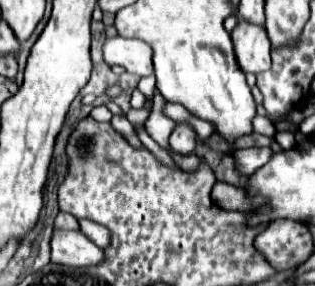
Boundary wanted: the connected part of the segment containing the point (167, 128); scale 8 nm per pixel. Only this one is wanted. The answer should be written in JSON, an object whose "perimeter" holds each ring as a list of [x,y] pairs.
{"perimeter":[[[157,88],[154,91],[154,99],[156,100],[155,107],[150,112],[149,119],[145,121],[145,129],[147,129],[147,133],[149,133],[161,147],[167,147],[167,149],[169,149],[169,141],[167,141],[167,139],[169,139],[169,135],[171,135],[175,123],[163,113],[163,108],[167,101]]]}

